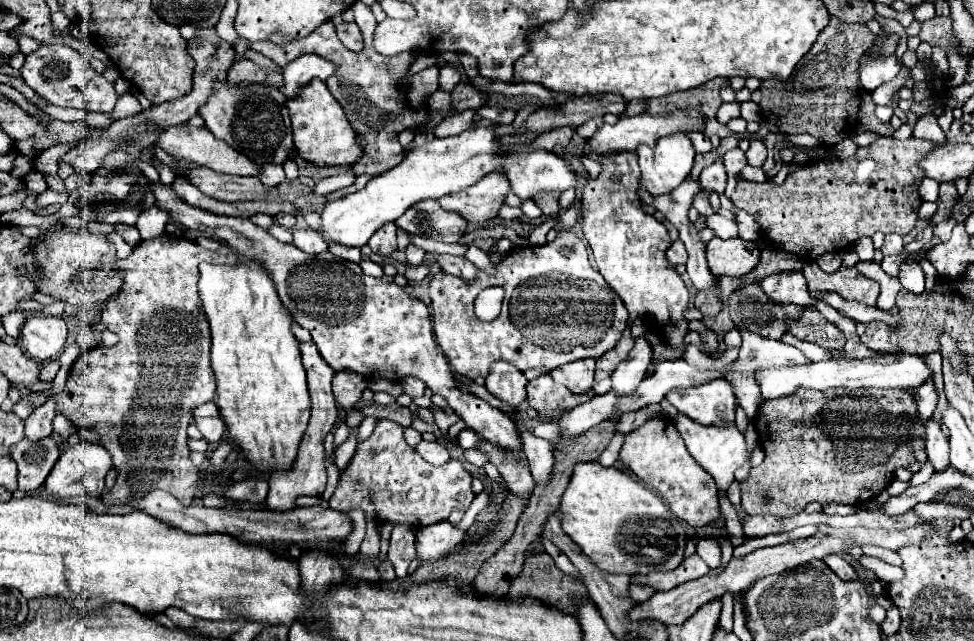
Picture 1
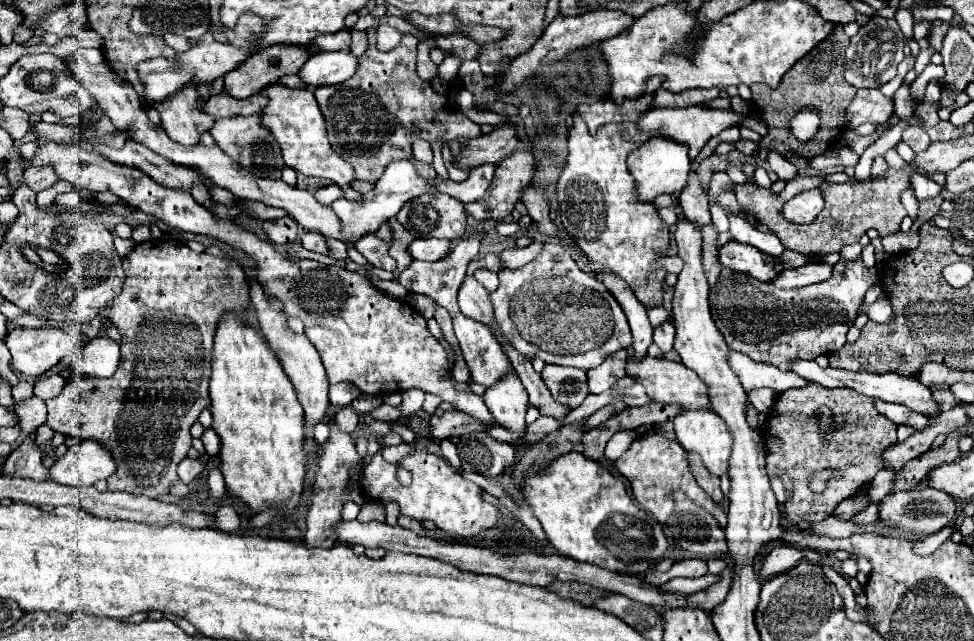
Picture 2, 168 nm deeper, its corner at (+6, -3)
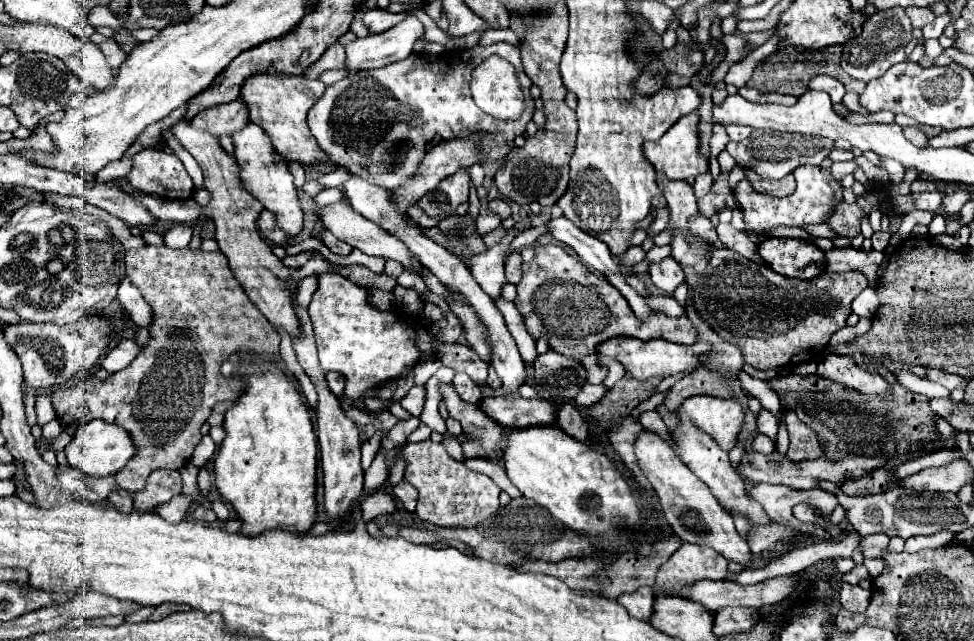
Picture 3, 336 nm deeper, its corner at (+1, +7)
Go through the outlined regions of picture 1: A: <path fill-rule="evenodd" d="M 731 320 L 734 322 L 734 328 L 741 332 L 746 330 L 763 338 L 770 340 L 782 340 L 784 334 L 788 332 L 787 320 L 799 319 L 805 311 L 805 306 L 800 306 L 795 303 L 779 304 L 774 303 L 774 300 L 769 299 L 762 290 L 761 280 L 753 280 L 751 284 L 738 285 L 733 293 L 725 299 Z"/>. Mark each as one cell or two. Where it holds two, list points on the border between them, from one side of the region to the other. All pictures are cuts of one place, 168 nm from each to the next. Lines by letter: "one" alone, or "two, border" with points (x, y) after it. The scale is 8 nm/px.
A: one

